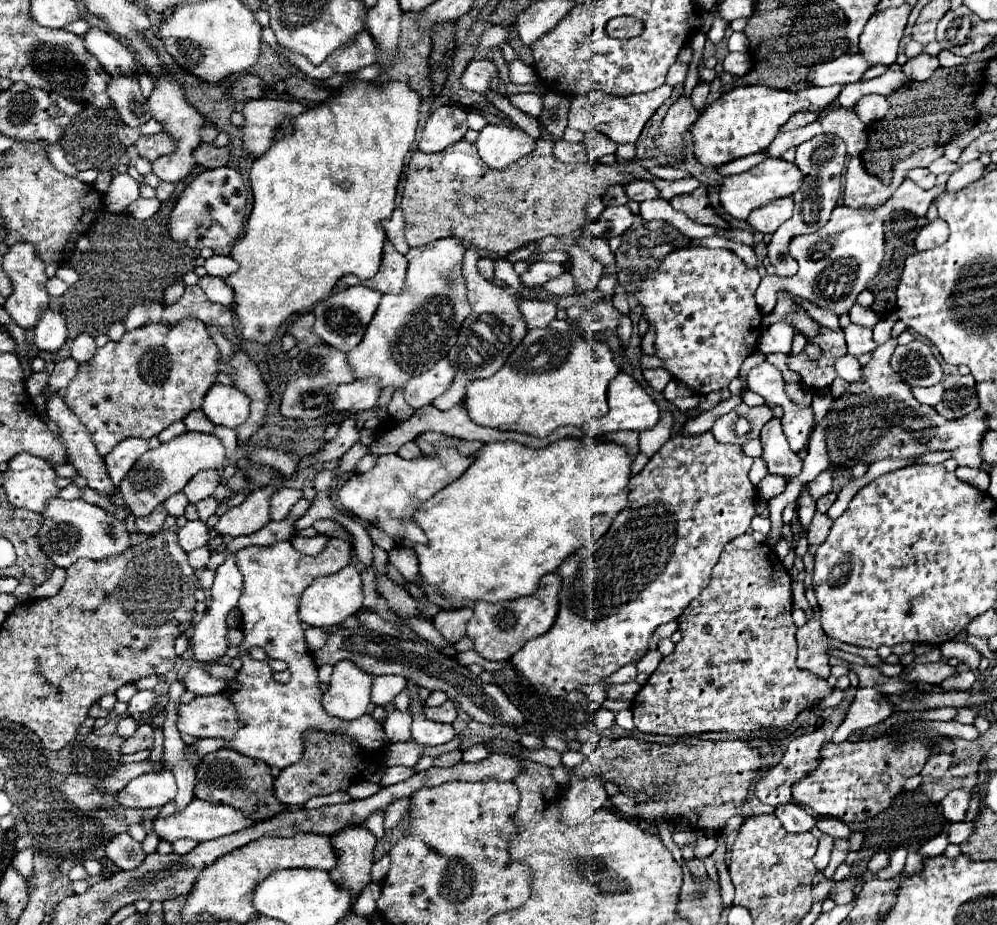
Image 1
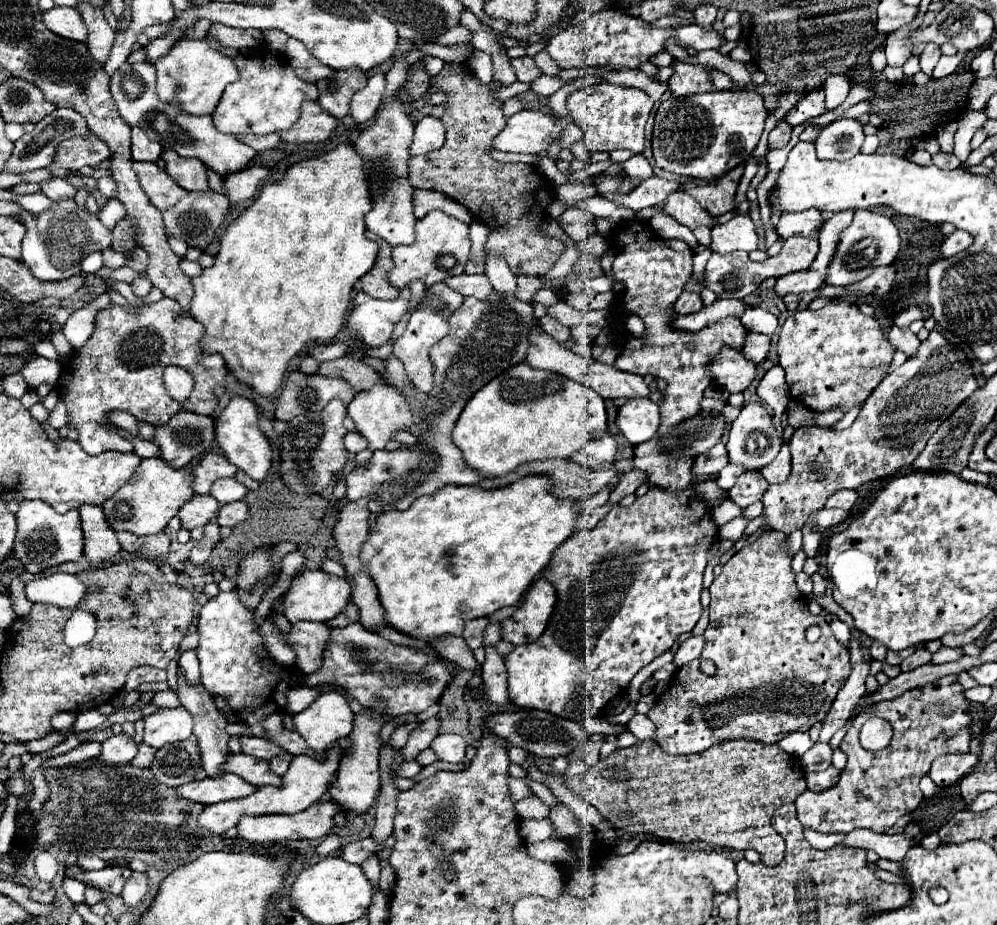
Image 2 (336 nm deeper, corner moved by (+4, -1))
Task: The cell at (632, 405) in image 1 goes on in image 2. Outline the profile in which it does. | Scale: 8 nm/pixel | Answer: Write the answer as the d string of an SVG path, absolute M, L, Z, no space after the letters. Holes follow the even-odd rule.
M649 398L627 400L617 414L617 426L635 446L649 440L659 426L659 408Z

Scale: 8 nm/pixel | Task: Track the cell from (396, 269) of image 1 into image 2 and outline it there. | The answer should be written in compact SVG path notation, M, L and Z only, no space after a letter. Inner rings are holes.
M373 236L375 242L379 242L379 256L375 266L361 278L361 290L373 298L381 298L381 300L393 300L399 296L399 290L391 286L389 282L389 272L393 270L393 258L391 258L391 246Z

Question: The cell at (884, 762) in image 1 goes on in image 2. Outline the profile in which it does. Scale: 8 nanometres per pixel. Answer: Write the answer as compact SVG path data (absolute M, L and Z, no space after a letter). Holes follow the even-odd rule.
M945 676L933 684L909 690L901 698L879 702L879 706L861 712L839 746L847 754L847 766L841 770L839 782L823 792L805 790L795 800L799 822L817 832L849 832L853 828L885 832L901 816L915 810L923 800L917 788L919 778L929 772L931 762L949 752L969 750L971 716L967 714L963 688L947 688L953 682L957 682L957 676ZM875 716L891 722L893 738L883 750L871 752L861 748L859 730L865 720Z

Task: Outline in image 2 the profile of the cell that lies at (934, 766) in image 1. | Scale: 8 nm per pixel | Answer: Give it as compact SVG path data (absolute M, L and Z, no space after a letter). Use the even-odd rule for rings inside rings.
M971 752L945 754L945 756L939 756L933 762L933 766L929 770L929 776L937 786L951 786L957 780L961 780L965 774L969 774L969 770L977 764L977 760L979 758Z

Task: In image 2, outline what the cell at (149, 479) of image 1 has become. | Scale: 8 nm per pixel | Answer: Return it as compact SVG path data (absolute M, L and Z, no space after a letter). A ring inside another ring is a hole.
M145 458L131 476L131 480L103 504L109 526L113 530L129 530L137 536L157 534L165 530L167 522L177 516L181 504L185 504L193 496L191 482L191 472L183 468L171 468L161 458Z

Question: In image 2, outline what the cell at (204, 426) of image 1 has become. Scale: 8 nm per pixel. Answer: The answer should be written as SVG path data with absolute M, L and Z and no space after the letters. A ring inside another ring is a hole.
M179 412L165 426L157 428L153 442L161 448L161 458L173 466L183 468L195 456L201 456L213 436L213 418L193 412Z

